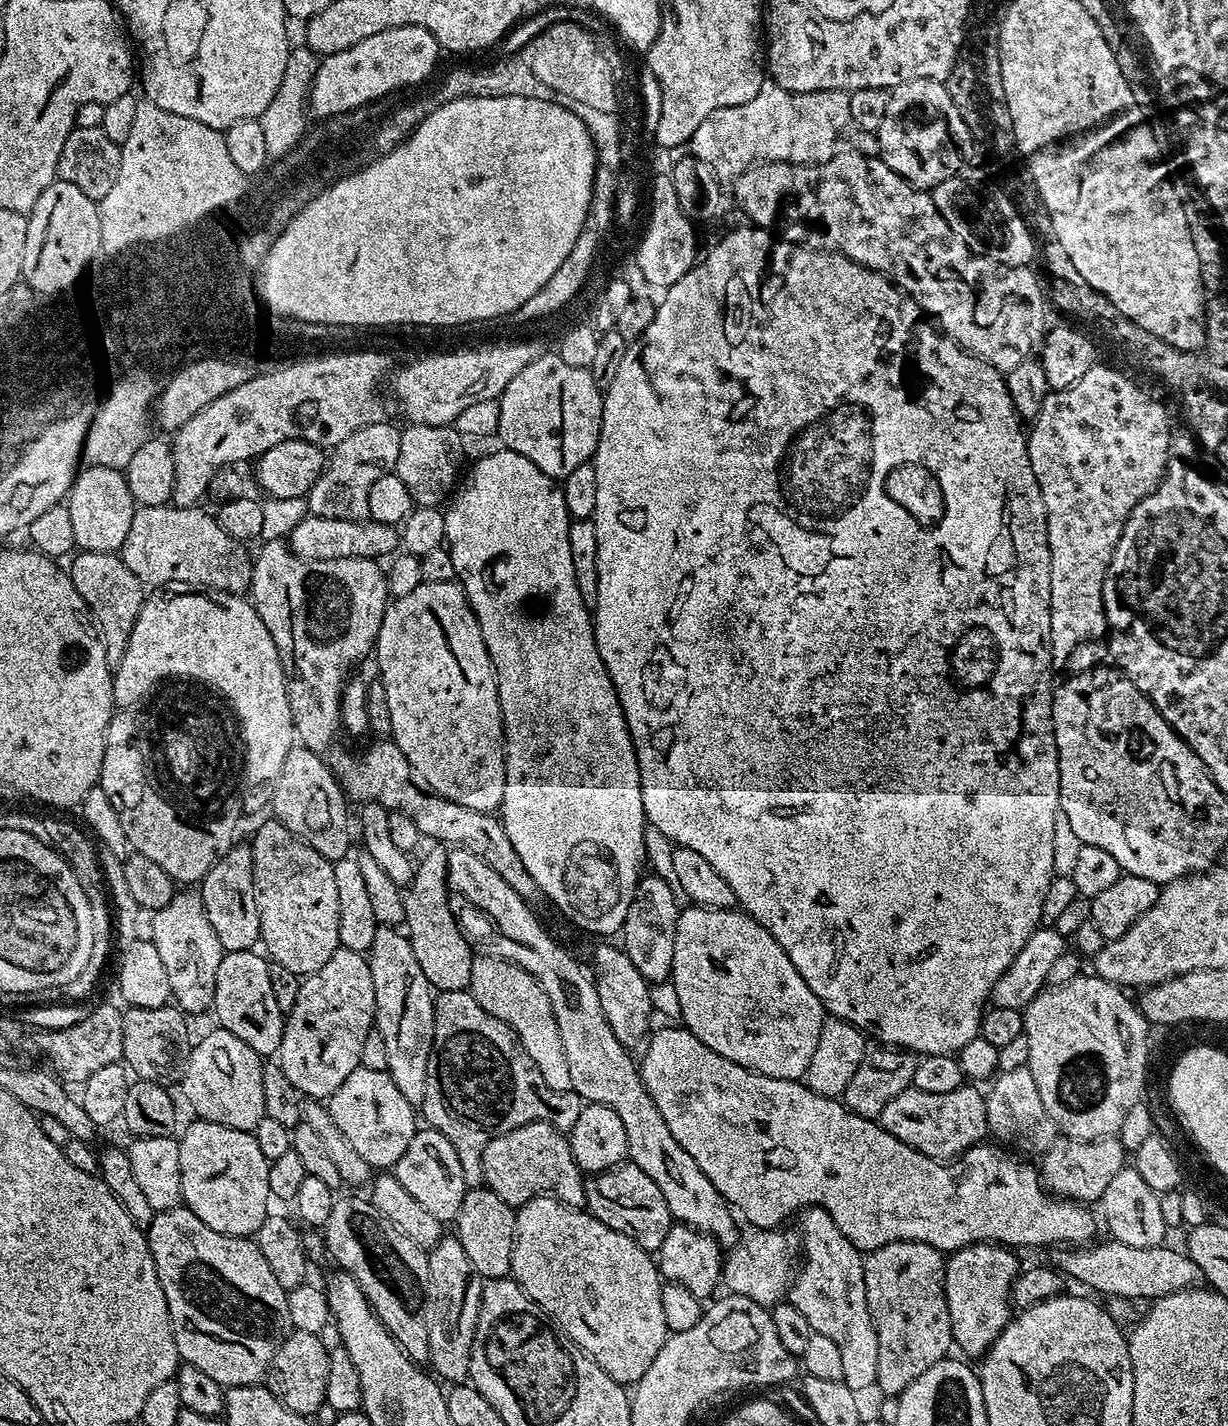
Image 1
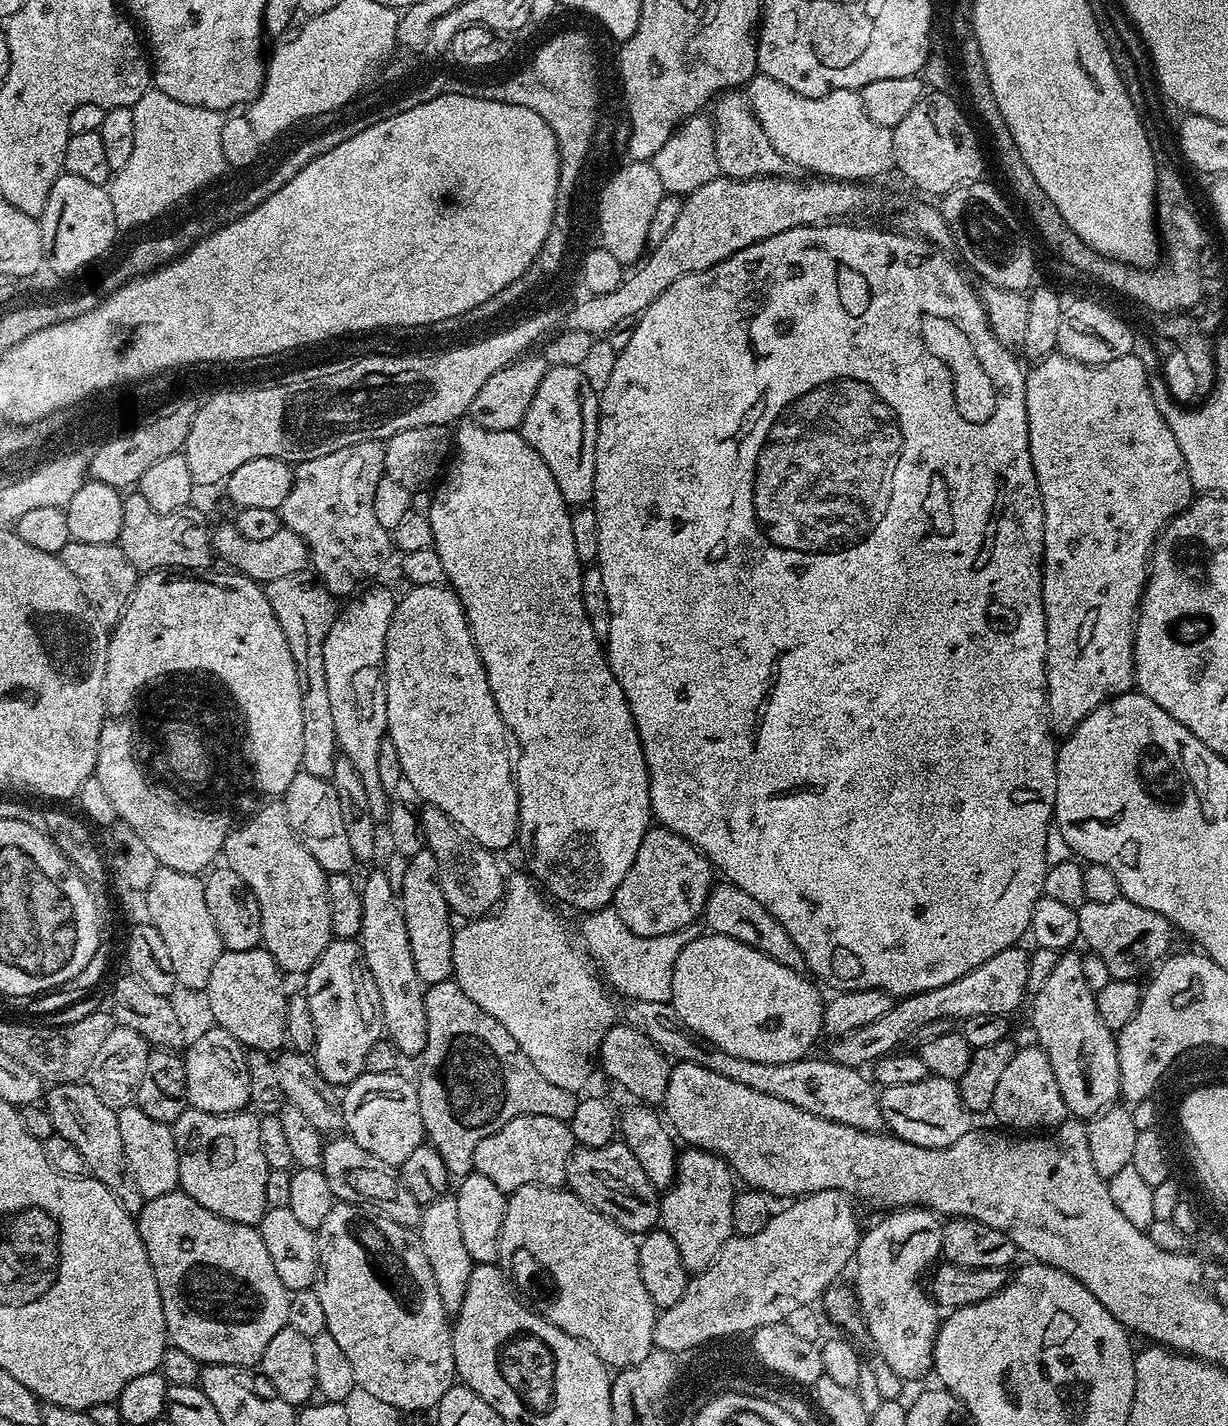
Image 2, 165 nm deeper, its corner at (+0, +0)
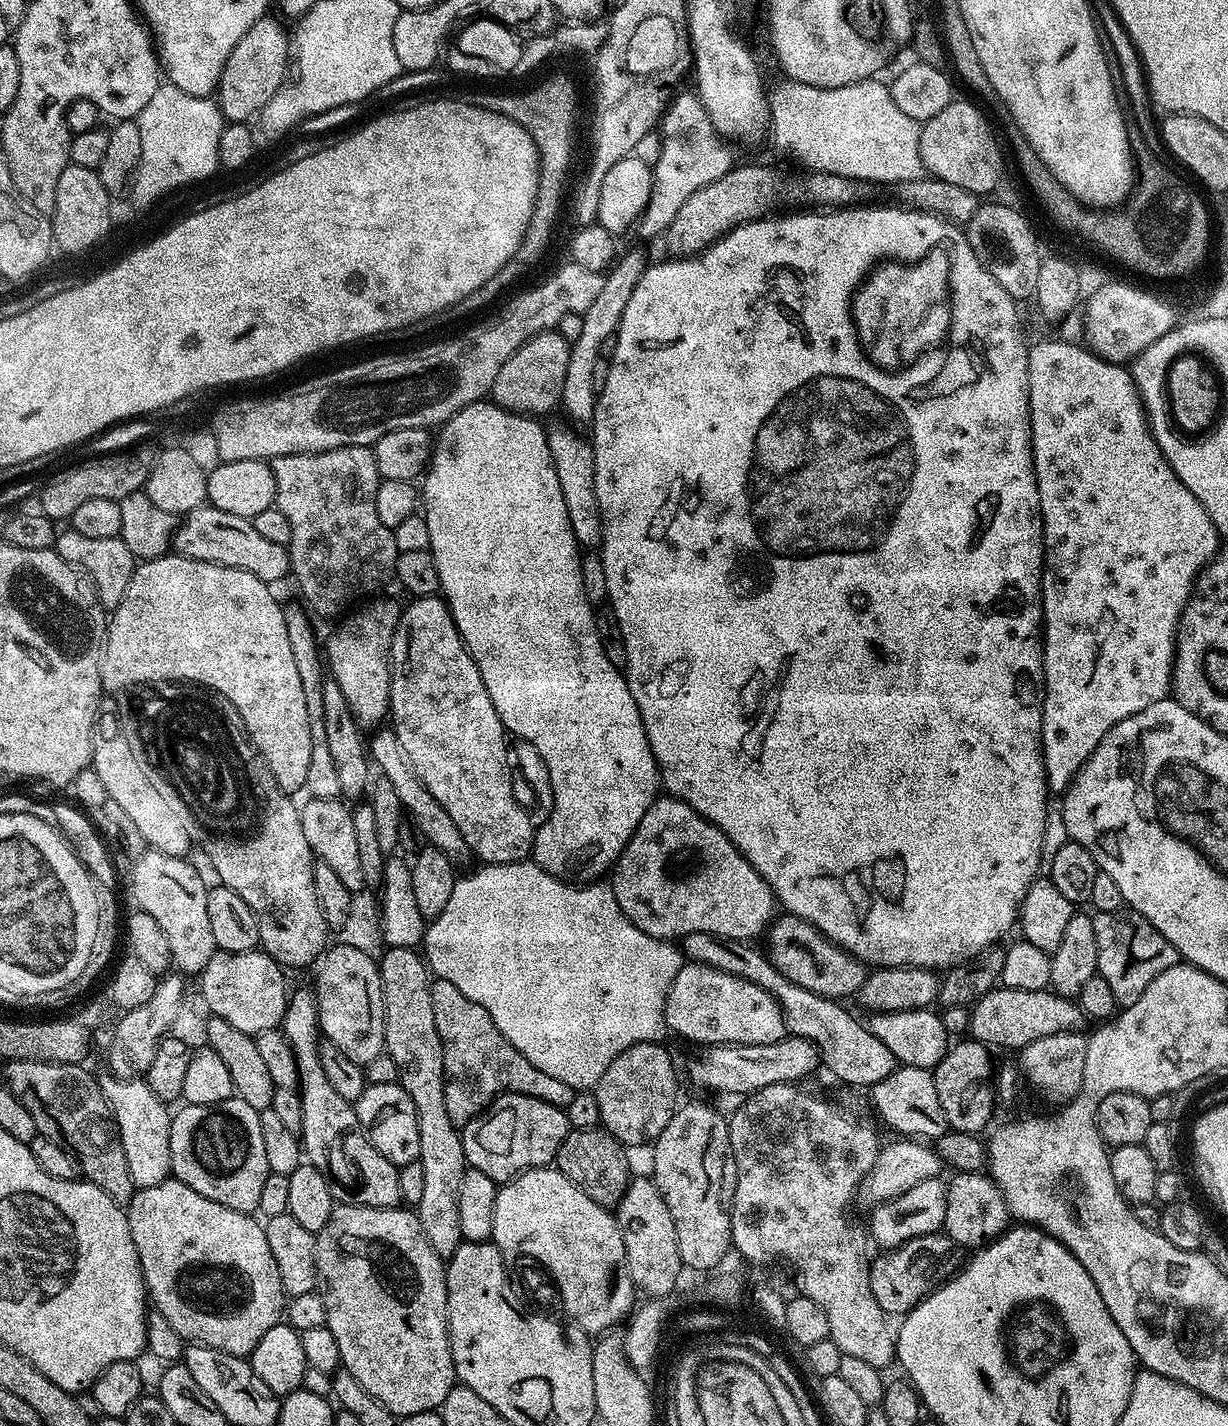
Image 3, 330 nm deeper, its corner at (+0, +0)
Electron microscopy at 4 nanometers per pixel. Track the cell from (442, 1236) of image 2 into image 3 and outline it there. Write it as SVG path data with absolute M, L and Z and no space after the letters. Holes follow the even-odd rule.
M389 947L379 958L380 965L380 981L382 982L382 994L384 995L384 1046L386 1055L394 1058L394 1062L400 1071L398 1083L404 1087L406 1094L410 1094L410 1098L414 1102L414 1110L418 1114L418 1142L420 1143L420 1165L422 1166L422 1174L425 1174L425 1180L422 1189L422 1202L415 1205L414 1211L420 1218L422 1226L422 1234L426 1234L426 1238L430 1242L430 1246L434 1246L434 1250L442 1258L447 1258L454 1254L454 1250L458 1250L460 1244L465 1243L462 1234L462 1225L458 1219L458 1186L462 1183L462 1174L466 1167L464 1158L464 1147L462 1146L462 1138L458 1131L457 1125L453 1124L450 1114L446 1114L446 1094L444 1093L444 1055L442 1054L442 1042L438 1034L438 1026L434 1026L434 1002L430 1002L430 994L432 993L432 980L430 979L430 969L421 953L416 948L393 948Z

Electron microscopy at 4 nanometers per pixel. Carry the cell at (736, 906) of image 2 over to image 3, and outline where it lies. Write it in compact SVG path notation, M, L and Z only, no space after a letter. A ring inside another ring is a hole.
M791 914L781 915L772 921L767 933L768 961L790 982L802 986L828 1000L843 1001L843 996L855 997L862 982L866 982L869 969L863 960L851 956L838 947L830 938L826 938L813 924Z

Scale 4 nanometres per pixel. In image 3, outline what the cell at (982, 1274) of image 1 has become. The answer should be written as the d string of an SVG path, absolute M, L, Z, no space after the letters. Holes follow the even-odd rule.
M959 1172L946 1184L946 1218L943 1231L952 1239L953 1245L965 1244L975 1250L1008 1231L1010 1213L1004 1196L992 1180L991 1175L979 1172Z

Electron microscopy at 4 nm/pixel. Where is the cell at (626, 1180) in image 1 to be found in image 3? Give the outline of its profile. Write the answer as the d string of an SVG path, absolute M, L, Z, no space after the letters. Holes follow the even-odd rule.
M603 1127L572 1128L562 1142L554 1164L560 1169L582 1194L594 1198L603 1208L612 1210L619 1204L622 1194L628 1188L628 1153L623 1144L615 1139Z

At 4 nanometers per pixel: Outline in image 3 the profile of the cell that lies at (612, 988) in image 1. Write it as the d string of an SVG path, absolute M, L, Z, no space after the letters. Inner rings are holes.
M663 1043L635 1044L630 1050L622 1050L614 1062L603 1074L594 1089L594 1095L599 1106L601 1125L605 1131L625 1147L640 1146L653 1143L660 1136L662 1130L669 1124L670 1118L678 1107L678 1078L676 1068L672 1065L672 1056L664 1049Z

